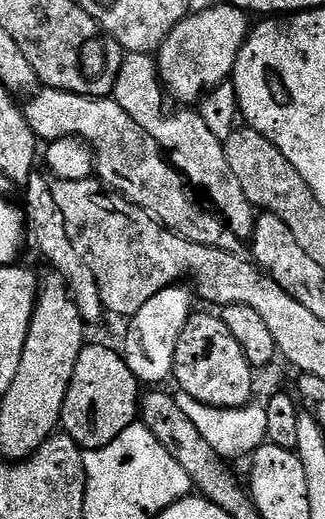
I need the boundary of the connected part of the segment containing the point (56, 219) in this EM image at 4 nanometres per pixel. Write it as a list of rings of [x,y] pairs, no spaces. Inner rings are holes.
[[[39,173],[26,176],[27,192],[23,195],[22,210],[25,212],[25,227],[35,238],[35,247],[47,258],[47,263],[52,267],[54,274],[62,279],[67,290],[71,292],[71,300],[77,305],[84,324],[99,323],[105,316],[105,308],[101,301],[101,295],[97,289],[97,283],[93,273],[81,257],[77,257],[77,249],[73,249],[73,241],[69,241],[69,233],[65,230],[65,217],[61,214],[61,208],[57,206],[57,197],[53,197],[51,183],[43,180]]]

